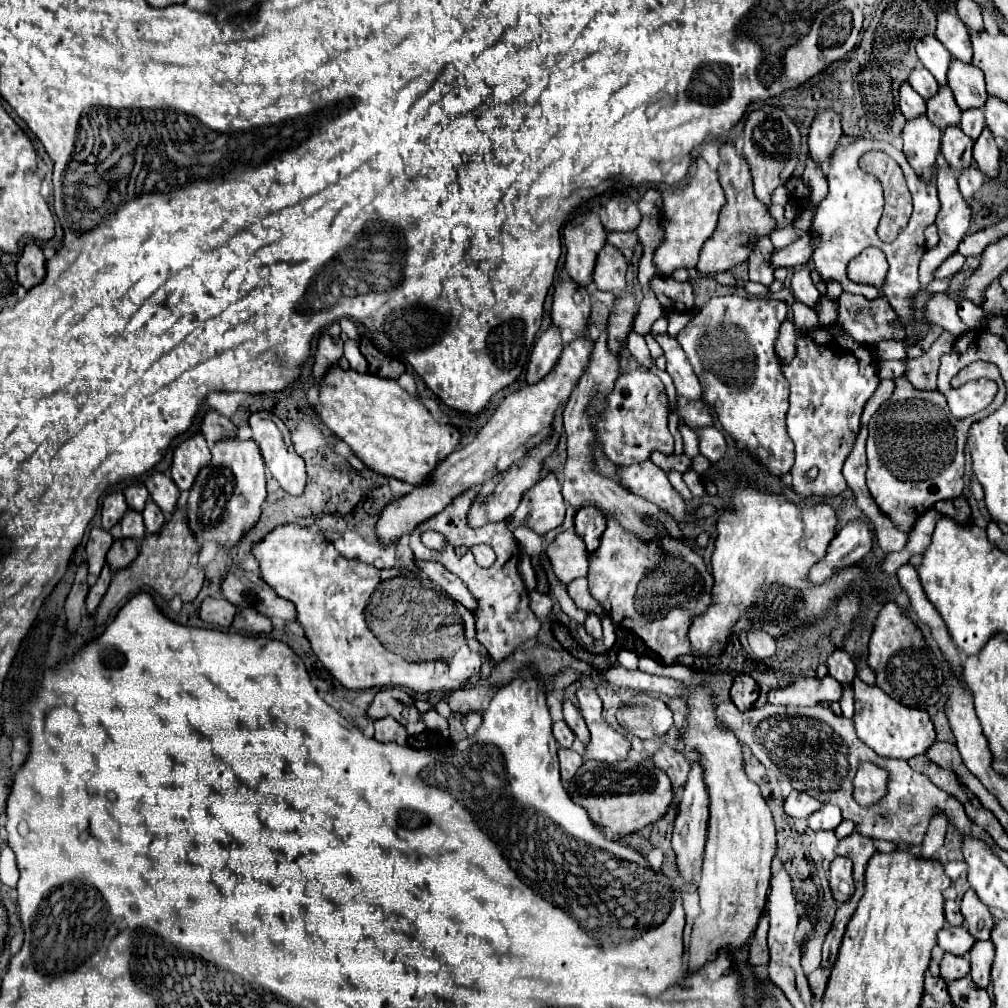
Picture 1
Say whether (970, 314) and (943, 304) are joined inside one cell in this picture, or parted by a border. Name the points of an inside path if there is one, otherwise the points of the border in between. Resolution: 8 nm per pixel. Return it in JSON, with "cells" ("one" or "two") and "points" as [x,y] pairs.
{"cells":"two","points":[[960,299],[957,312],[960,316],[960,319],[968,326],[969,330]]}

